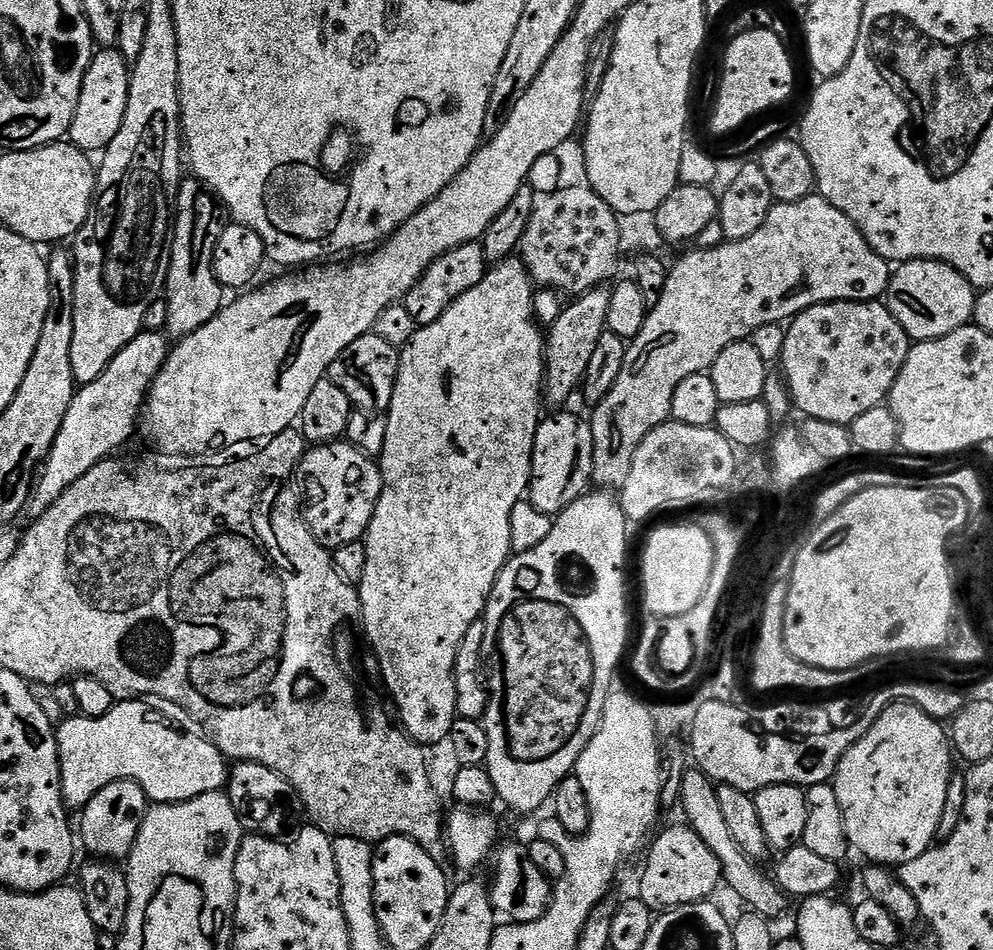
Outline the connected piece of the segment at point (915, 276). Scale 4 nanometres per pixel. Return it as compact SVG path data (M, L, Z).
M910 260L897 268L889 275L882 300L913 341L937 340L972 324L977 289L958 270L940 260Z

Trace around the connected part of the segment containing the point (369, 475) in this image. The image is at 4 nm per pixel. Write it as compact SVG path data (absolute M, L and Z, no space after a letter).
M333 442L309 447L298 461L298 476L304 479L304 500L308 505L302 508L302 515L304 523L312 532L312 539L329 550L343 544L357 543L368 529L380 497L382 480L379 467L353 444Z

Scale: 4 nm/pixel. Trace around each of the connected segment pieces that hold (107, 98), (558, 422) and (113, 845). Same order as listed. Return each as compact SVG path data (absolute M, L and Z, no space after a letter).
M108 46L97 51L88 63L80 83L80 93L76 99L76 109L66 133L67 139L75 148L85 154L99 153L118 134L128 97L129 65L115 47Z
M568 410L545 415L537 423L532 447L532 469L528 478L526 499L542 514L555 517L574 498L576 471L580 468L580 459L592 455L592 429L579 419L579 415Z
M115 780L110 786L102 786L79 809L80 828L78 824L78 840L84 843L84 848L96 858L116 858L112 856L127 857L129 850L134 846L134 838L140 829L140 822L144 813L148 811L150 801L142 786L133 780Z

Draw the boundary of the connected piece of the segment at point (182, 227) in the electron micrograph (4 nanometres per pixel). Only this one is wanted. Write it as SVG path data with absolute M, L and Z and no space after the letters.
M189 178L189 180L184 180L180 184L180 189L175 189L174 192L174 211L170 216L170 243L166 248L166 268L168 264L168 273L164 276L164 312L168 315L168 332L167 335L172 338L179 338L181 336L188 336L189 333L201 327L201 325L205 324L210 320L210 318L217 315L220 312L222 305L226 300L226 292L225 289L220 287L220 283L216 281L216 276L212 272L212 266L209 260L209 257L206 255L206 249L210 244L210 236L208 240L208 231L212 228L212 223L216 220L216 208L218 209L218 201L212 191L211 188L208 187L207 184L204 183L203 180L197 180L195 178Z

